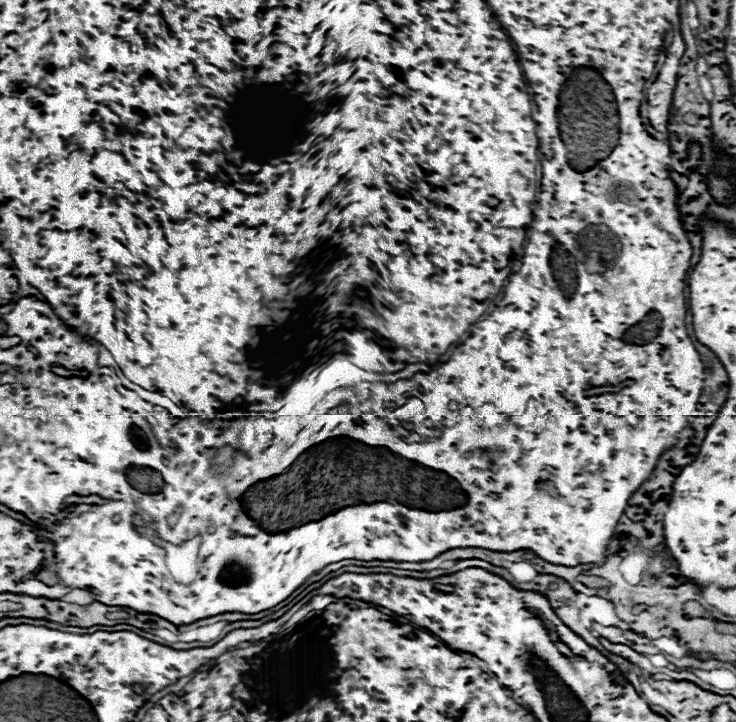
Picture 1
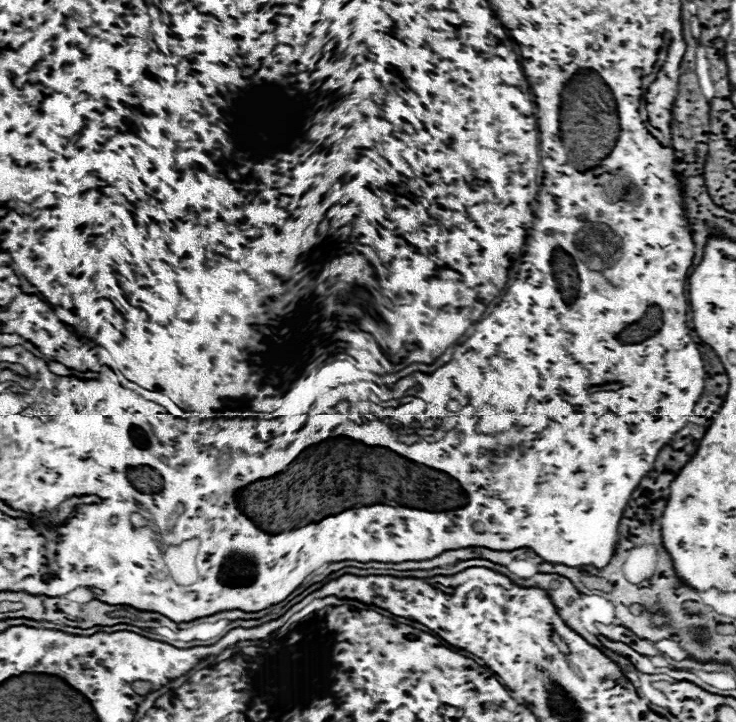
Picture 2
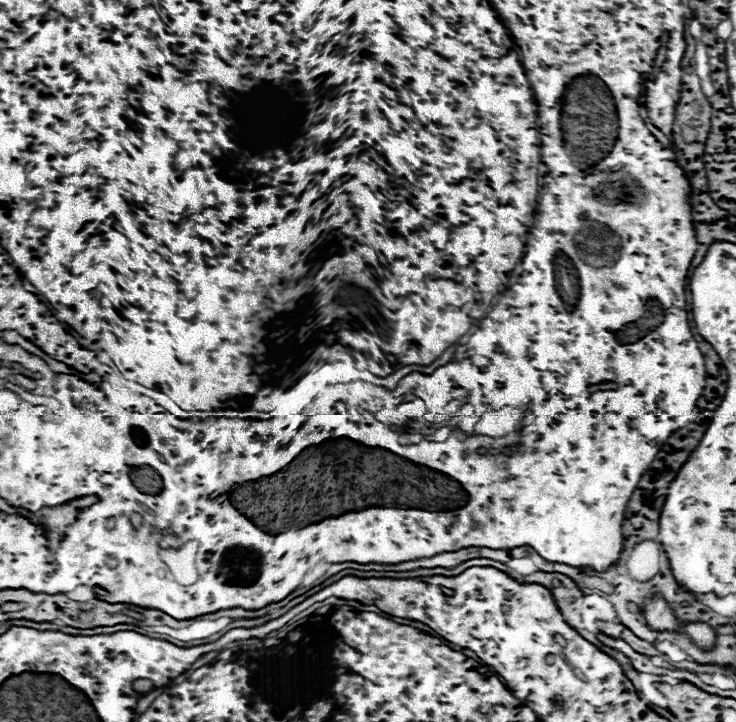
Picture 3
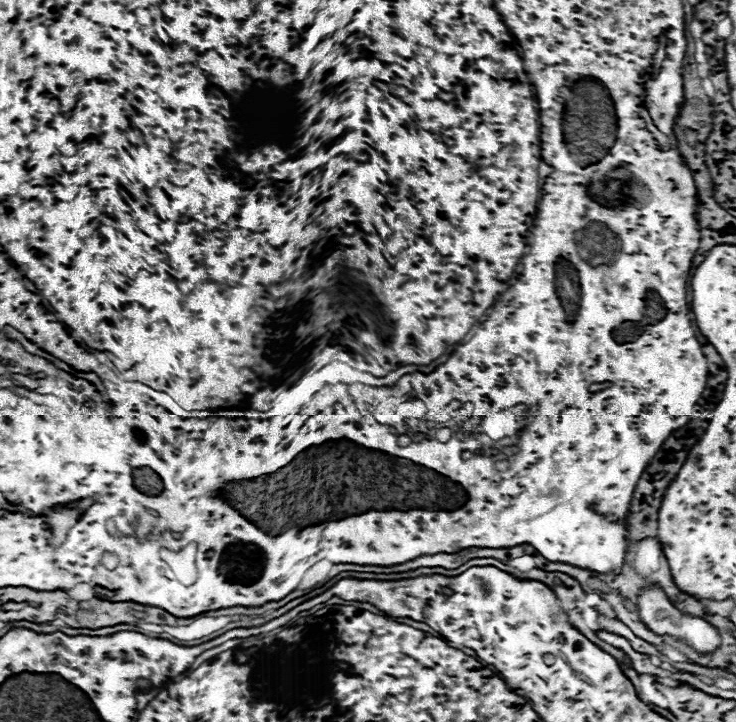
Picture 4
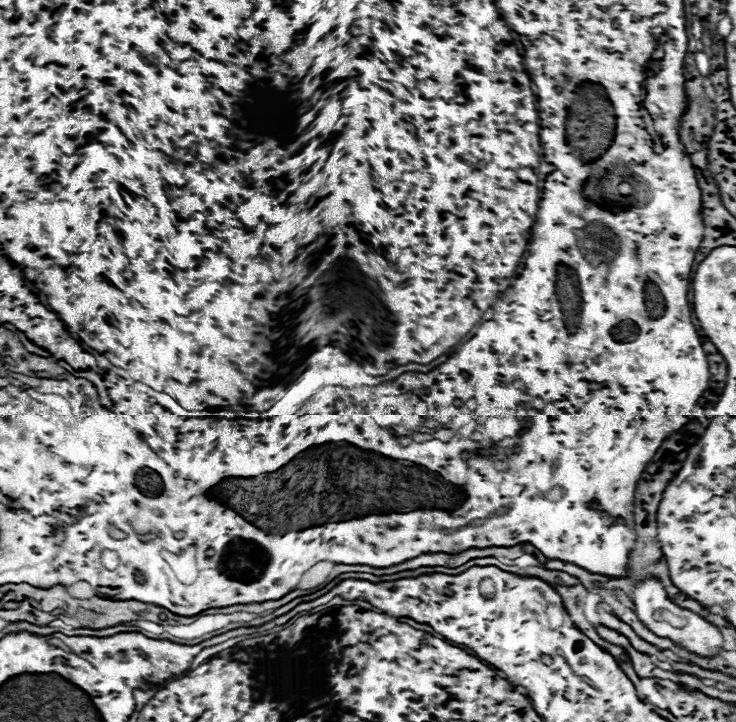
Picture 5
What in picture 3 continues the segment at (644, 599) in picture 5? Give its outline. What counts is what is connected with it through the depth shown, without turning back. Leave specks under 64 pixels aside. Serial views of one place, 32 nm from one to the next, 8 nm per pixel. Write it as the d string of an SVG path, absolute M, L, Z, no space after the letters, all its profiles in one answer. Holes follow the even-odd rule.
M662 598L642 606L642 612L646 612L646 620L654 630L676 630L676 618ZM688 624L684 630L700 648L710 648L714 644L714 632L706 624Z

